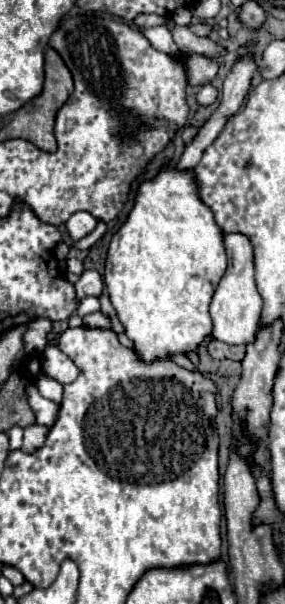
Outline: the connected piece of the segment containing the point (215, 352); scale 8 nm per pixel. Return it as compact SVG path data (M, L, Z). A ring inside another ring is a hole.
M212 339L206 349L208 349L208 353L214 359L236 359L236 361L242 361L242 357L246 353L244 345L228 345L228 343L222 343L218 339Z

